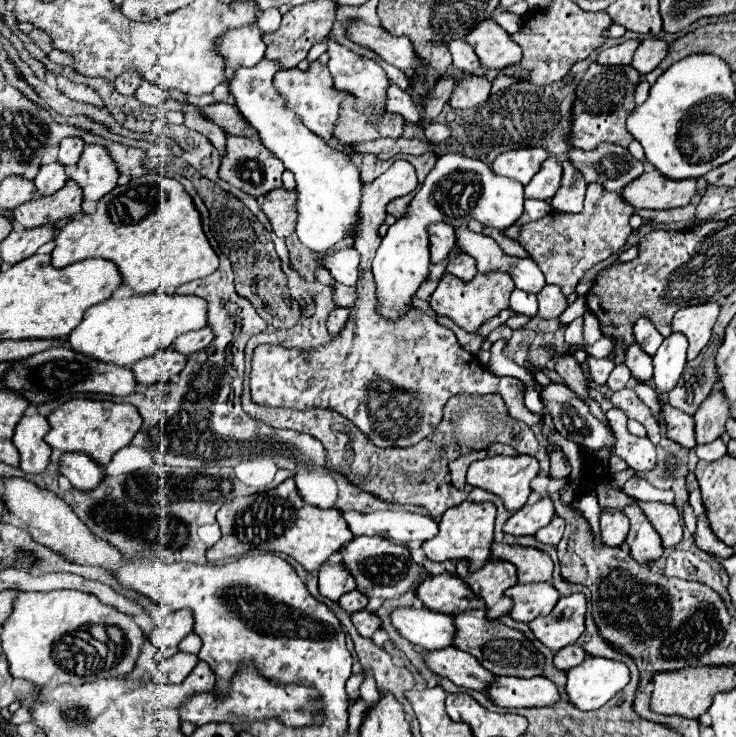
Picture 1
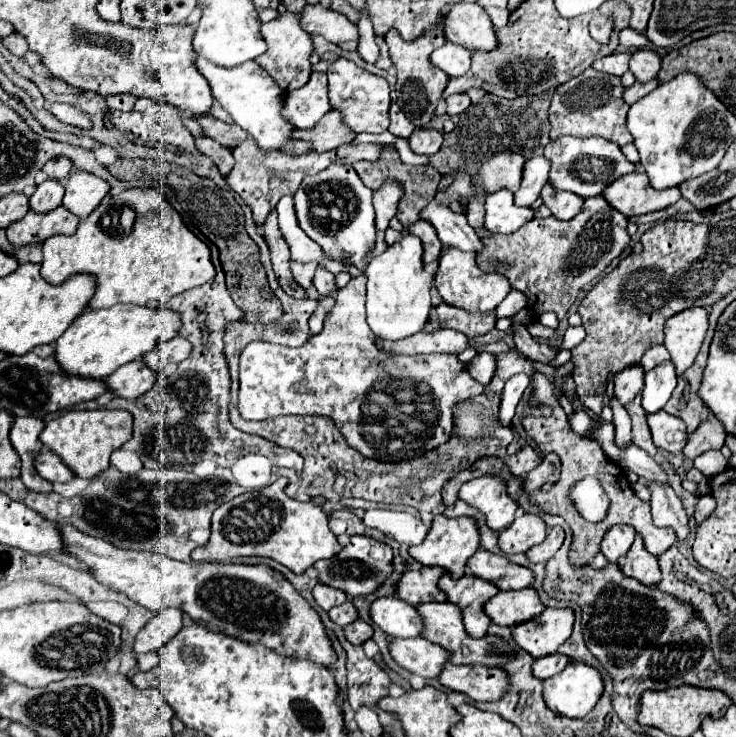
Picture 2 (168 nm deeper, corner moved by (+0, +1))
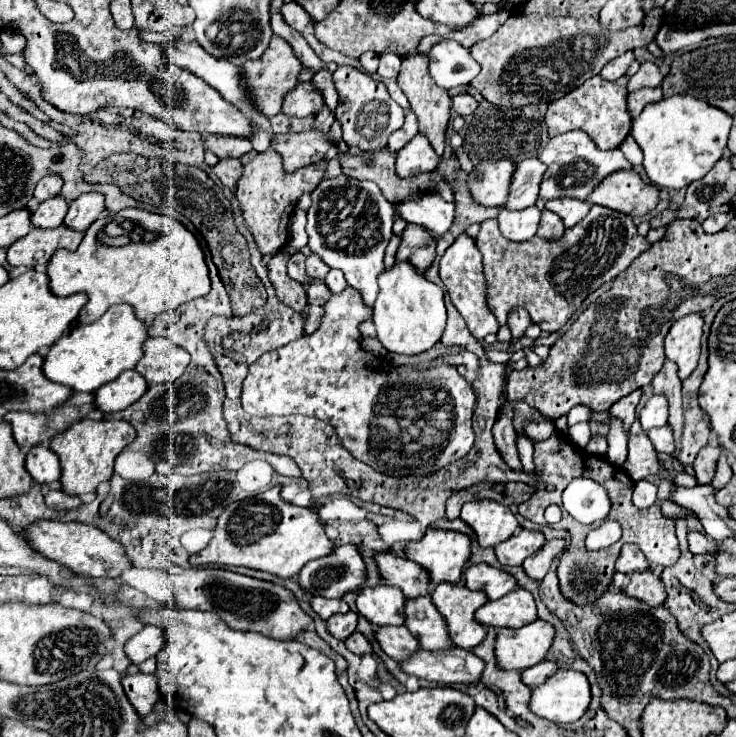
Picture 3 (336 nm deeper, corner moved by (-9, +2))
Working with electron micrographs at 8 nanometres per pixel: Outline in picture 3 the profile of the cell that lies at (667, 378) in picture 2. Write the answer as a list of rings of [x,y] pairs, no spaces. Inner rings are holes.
[[[652,394],[640,412],[640,422],[644,430],[654,426],[664,426],[668,422],[668,398],[666,394]]]

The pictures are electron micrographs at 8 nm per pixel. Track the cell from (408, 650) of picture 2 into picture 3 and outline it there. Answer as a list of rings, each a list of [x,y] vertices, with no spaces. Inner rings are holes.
[[[384,626],[376,632],[382,650],[396,662],[406,662],[412,654],[420,650],[420,642],[410,634],[406,626]]]

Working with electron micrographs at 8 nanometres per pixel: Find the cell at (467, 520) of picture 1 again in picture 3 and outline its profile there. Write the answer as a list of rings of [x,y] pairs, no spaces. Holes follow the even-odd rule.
[[[428,528],[422,540],[406,546],[406,558],[430,572],[432,584],[458,582],[470,560],[472,538],[464,532]]]

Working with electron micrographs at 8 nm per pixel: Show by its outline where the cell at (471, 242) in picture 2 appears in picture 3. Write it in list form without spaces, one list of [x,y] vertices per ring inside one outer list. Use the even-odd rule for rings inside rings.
[[[426,194],[416,202],[396,204],[396,210],[400,218],[428,228],[436,238],[448,232],[454,222],[454,204],[442,200],[440,194]]]

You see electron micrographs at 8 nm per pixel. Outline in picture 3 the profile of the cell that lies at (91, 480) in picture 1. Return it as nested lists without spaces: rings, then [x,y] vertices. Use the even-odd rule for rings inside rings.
[[[34,446],[26,454],[26,470],[38,484],[50,484],[60,482],[60,460],[48,446]]]

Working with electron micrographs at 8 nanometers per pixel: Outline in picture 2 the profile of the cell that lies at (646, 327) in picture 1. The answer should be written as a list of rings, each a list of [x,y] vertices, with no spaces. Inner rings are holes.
[[[655,345],[655,347],[651,347],[649,351],[647,351],[647,355],[643,355],[643,371],[647,373],[647,371],[651,371],[653,367],[657,367],[659,363],[667,363],[669,361],[669,353],[667,353],[667,349],[663,347],[663,345]]]

